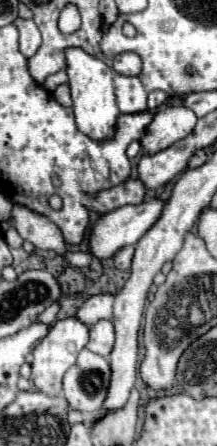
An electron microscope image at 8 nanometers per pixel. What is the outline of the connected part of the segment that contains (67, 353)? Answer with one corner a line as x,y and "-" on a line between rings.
75,317
55,321
49,335
33,349
33,363
31,363
33,375
31,375
31,379
41,393
51,395
51,397
59,397
63,393
63,389
61,389
63,375
77,361
77,355
87,345
87,339
89,339
89,327
83,325
81,321
77,321

